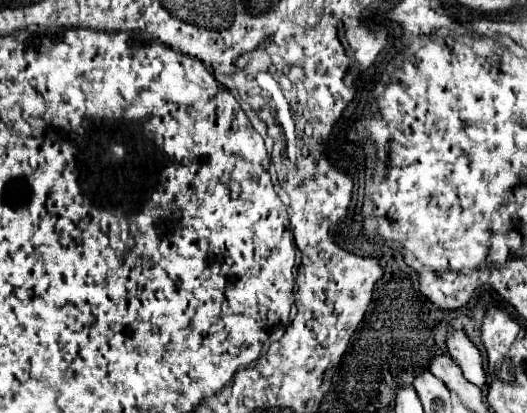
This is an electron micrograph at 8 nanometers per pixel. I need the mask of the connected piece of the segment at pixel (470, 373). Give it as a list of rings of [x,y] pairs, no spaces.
[[[450,331],[446,347],[448,353],[454,357],[454,361],[460,365],[464,377],[476,387],[484,387],[486,375],[482,369],[482,355],[478,347],[470,341],[470,337],[464,331]]]

